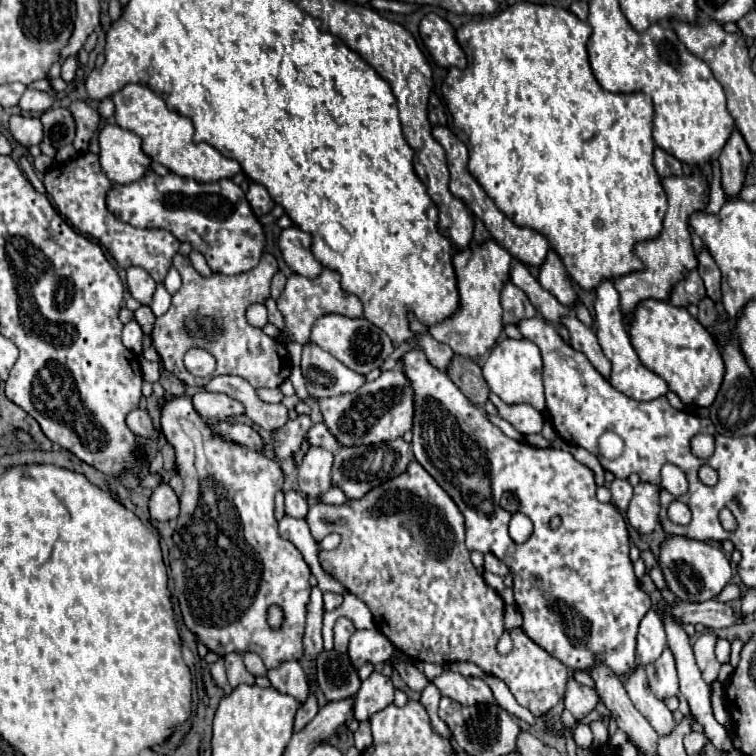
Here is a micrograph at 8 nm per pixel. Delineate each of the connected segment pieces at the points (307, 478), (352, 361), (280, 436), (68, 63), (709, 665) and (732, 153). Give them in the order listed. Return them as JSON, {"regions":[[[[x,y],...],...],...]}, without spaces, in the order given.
{"regions":[[[[310,447],[300,463],[298,485],[306,497],[318,499],[332,487],[332,465],[334,455],[320,447]]],[[[322,315],[310,333],[310,343],[316,343],[324,351],[332,353],[338,361],[342,361],[346,367],[350,367],[356,373],[370,373],[372,369],[378,369],[394,351],[390,337],[364,317],[352,319],[344,315]]],[[[298,415],[294,421],[288,421],[286,427],[276,431],[274,439],[276,439],[276,455],[278,455],[278,459],[294,455],[300,449],[302,441],[304,441],[304,435],[306,435],[306,431],[310,427],[312,427],[310,415]]],[[[68,57],[62,64],[61,78],[70,83],[75,78],[76,69],[78,69],[78,57]]],[[[706,633],[702,635],[696,643],[694,643],[694,655],[696,655],[696,663],[702,671],[702,679],[710,685],[718,679],[718,671],[720,671],[720,663],[714,657],[714,645],[716,645],[716,637]]],[[[738,129],[732,131],[718,161],[722,165],[722,189],[726,199],[738,199],[744,187],[746,167],[752,161],[752,153]]]]}

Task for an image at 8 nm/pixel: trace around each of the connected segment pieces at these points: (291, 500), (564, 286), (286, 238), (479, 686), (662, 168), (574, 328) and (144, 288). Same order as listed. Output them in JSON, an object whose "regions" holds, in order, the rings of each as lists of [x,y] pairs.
{"regions":[[[[288,491],[284,493],[286,497],[286,515],[290,517],[306,517],[308,513],[308,503],[306,503],[306,497],[298,491]]],[[[554,249],[548,251],[544,263],[540,265],[538,281],[540,281],[542,287],[544,287],[546,291],[550,291],[560,303],[566,303],[568,307],[574,305],[576,293],[574,293],[572,281],[570,281],[570,277],[568,277],[568,273],[564,271],[564,265],[562,265],[562,261],[560,261],[560,257],[556,255]]],[[[296,225],[284,229],[278,237],[278,247],[282,251],[286,265],[294,273],[304,275],[304,277],[316,277],[322,271],[322,265],[314,259],[310,251],[310,243],[312,243],[310,233],[304,233]]],[[[446,671],[434,679],[434,685],[442,695],[458,701],[460,705],[498,705],[492,689],[478,677],[464,677],[454,671]]],[[[662,149],[654,151],[654,167],[656,167],[660,179],[683,175],[682,163],[674,156],[664,153]]],[[[570,313],[566,319],[562,319],[562,323],[570,331],[570,345],[580,349],[604,379],[610,379],[612,367],[610,367],[610,361],[606,359],[606,355],[602,355],[602,347],[598,343],[598,337],[596,337],[594,329],[584,325],[574,313]]],[[[130,267],[126,271],[126,281],[128,281],[128,289],[130,289],[132,297],[144,305],[150,305],[152,293],[156,287],[156,281],[150,277],[150,273],[142,267]]]]}

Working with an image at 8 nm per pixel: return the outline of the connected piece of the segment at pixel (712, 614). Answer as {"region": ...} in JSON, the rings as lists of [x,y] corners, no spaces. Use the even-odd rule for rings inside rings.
{"region":[[[710,599],[704,603],[678,603],[672,605],[672,615],[680,623],[704,623],[710,629],[732,627],[738,623],[734,609],[728,603],[720,603],[718,599]]]}

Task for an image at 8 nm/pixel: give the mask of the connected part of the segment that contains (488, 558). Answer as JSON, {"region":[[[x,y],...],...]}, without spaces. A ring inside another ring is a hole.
{"region":[[[486,553],[484,555],[484,569],[486,571],[492,571],[492,573],[496,573],[500,577],[504,577],[508,573],[508,567],[496,555],[492,555],[492,553]]]}

